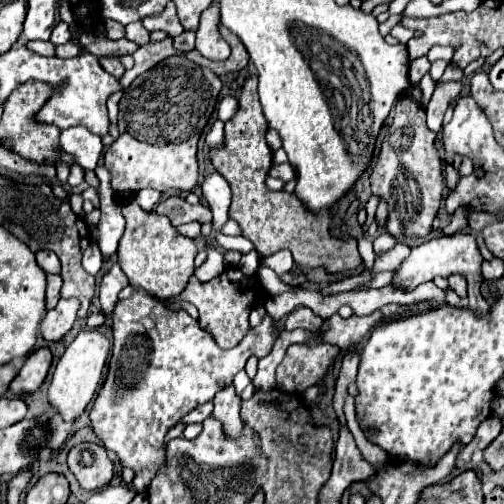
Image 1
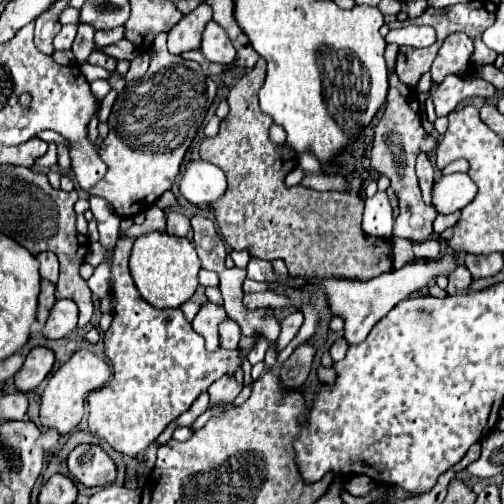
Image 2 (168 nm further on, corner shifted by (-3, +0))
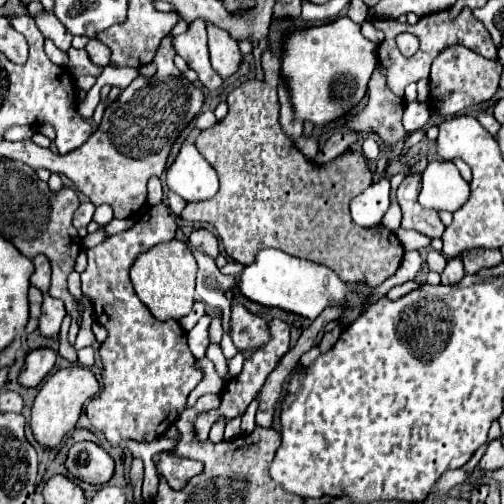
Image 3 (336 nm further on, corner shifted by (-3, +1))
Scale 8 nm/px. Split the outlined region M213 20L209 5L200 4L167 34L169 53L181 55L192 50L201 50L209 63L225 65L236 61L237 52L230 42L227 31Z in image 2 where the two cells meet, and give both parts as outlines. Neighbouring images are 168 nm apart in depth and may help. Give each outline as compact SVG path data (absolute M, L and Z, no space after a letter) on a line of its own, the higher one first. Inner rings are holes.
M200 4L188 14L183 14L180 22L167 34L169 53L181 55L192 50L201 50L202 34L213 20L213 11L209 5Z
M211 20L202 34L201 53L209 63L225 65L236 61L237 52L227 31Z

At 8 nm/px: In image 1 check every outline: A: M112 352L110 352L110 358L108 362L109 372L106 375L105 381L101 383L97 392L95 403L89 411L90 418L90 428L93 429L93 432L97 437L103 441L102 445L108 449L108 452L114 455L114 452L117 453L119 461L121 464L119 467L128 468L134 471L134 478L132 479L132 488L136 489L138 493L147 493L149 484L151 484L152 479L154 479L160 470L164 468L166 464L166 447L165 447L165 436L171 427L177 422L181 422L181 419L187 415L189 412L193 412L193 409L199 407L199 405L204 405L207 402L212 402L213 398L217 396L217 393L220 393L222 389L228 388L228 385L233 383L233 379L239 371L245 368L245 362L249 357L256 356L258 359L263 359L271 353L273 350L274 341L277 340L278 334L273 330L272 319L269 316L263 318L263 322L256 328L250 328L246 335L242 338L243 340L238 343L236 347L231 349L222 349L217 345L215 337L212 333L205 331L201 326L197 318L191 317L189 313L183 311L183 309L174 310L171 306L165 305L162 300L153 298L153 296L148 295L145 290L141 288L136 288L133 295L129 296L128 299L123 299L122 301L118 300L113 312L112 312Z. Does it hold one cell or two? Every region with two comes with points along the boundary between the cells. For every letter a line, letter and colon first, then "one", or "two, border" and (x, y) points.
A: one

